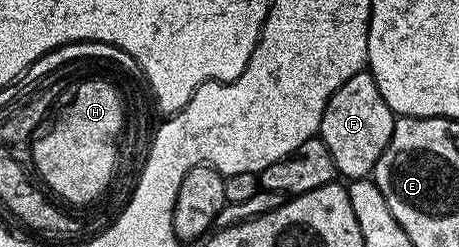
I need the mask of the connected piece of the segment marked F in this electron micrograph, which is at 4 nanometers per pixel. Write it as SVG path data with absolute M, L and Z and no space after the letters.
M367 71L351 75L351 79L347 79L347 83L343 83L343 87L339 87L339 91L331 95L323 111L319 136L323 143L327 143L327 151L331 151L331 159L335 161L335 167L342 178L345 176L345 179L365 179L372 174L379 155L383 155L391 139L394 120L395 115L391 107L387 107L383 95L379 95L379 87L375 79Z

